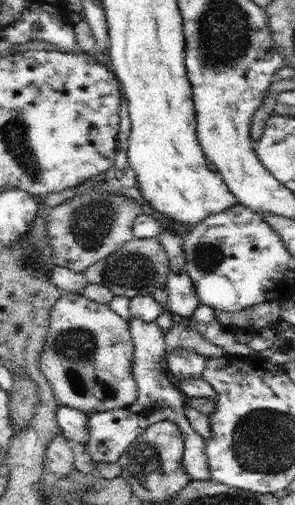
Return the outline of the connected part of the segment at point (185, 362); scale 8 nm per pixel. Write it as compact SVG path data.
M177 349L176 352L164 358L164 367L168 375L175 379L201 378L208 358L190 352L189 349Z

